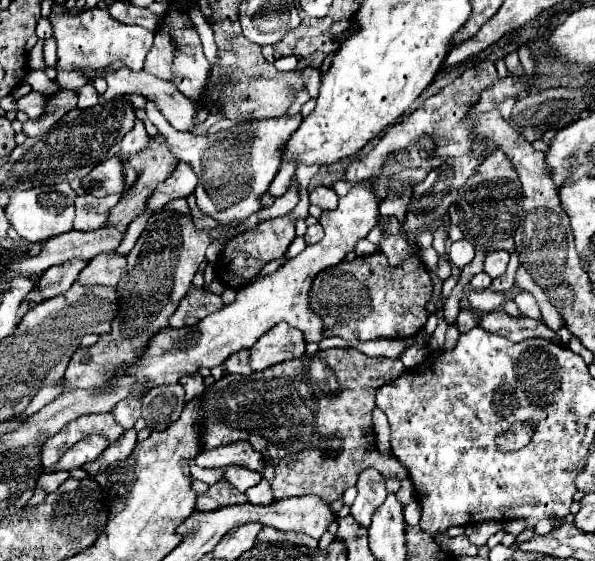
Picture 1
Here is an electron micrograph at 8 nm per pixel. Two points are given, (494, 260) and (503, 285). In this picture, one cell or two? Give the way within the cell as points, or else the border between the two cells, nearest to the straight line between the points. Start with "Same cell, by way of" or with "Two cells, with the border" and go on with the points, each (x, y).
Two cells, with the border (492, 279), (496, 279), (497, 277), (500, 277), (501, 275), (503, 275), (503, 273), (505, 273), (510, 261), (510, 254)

